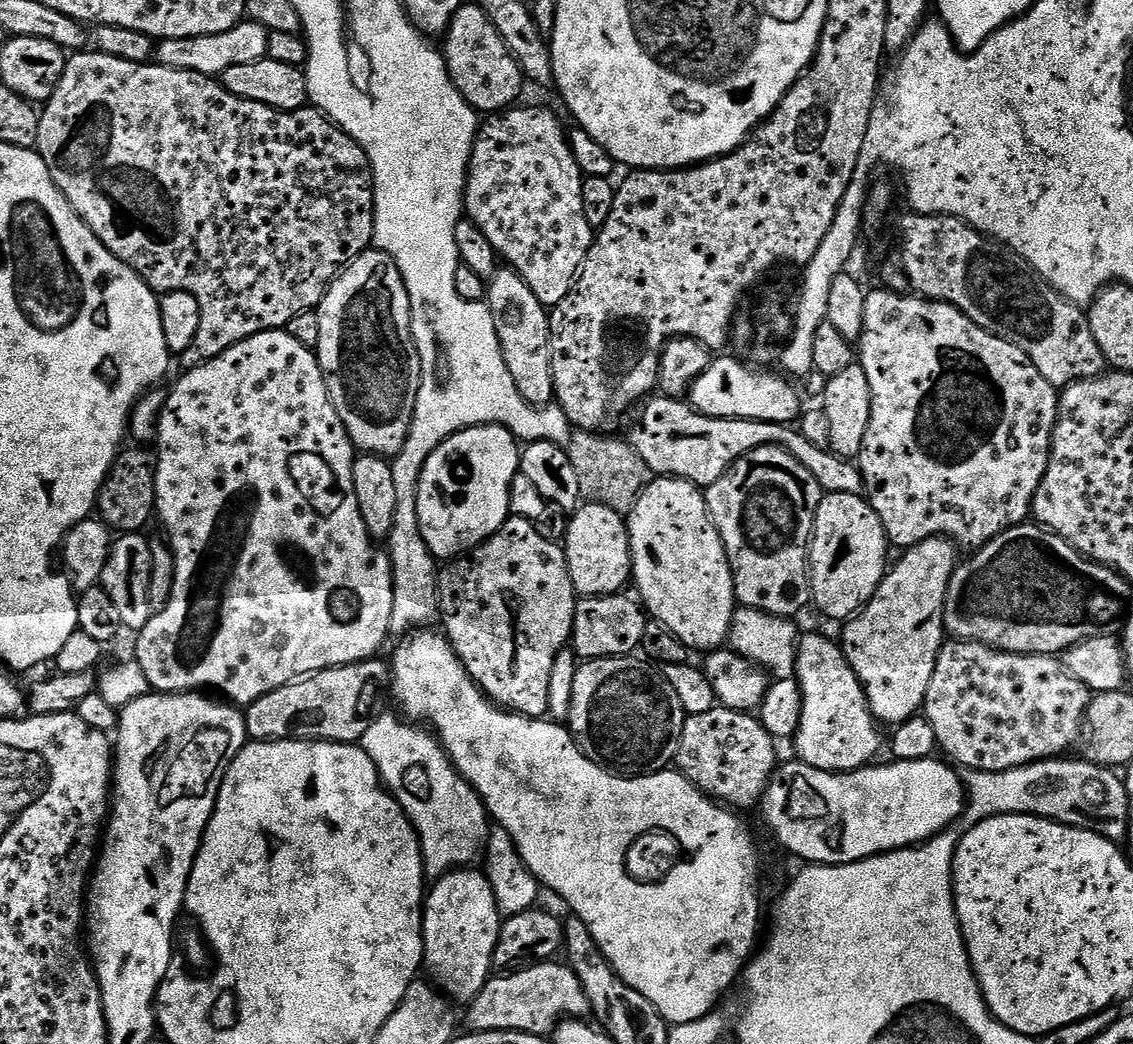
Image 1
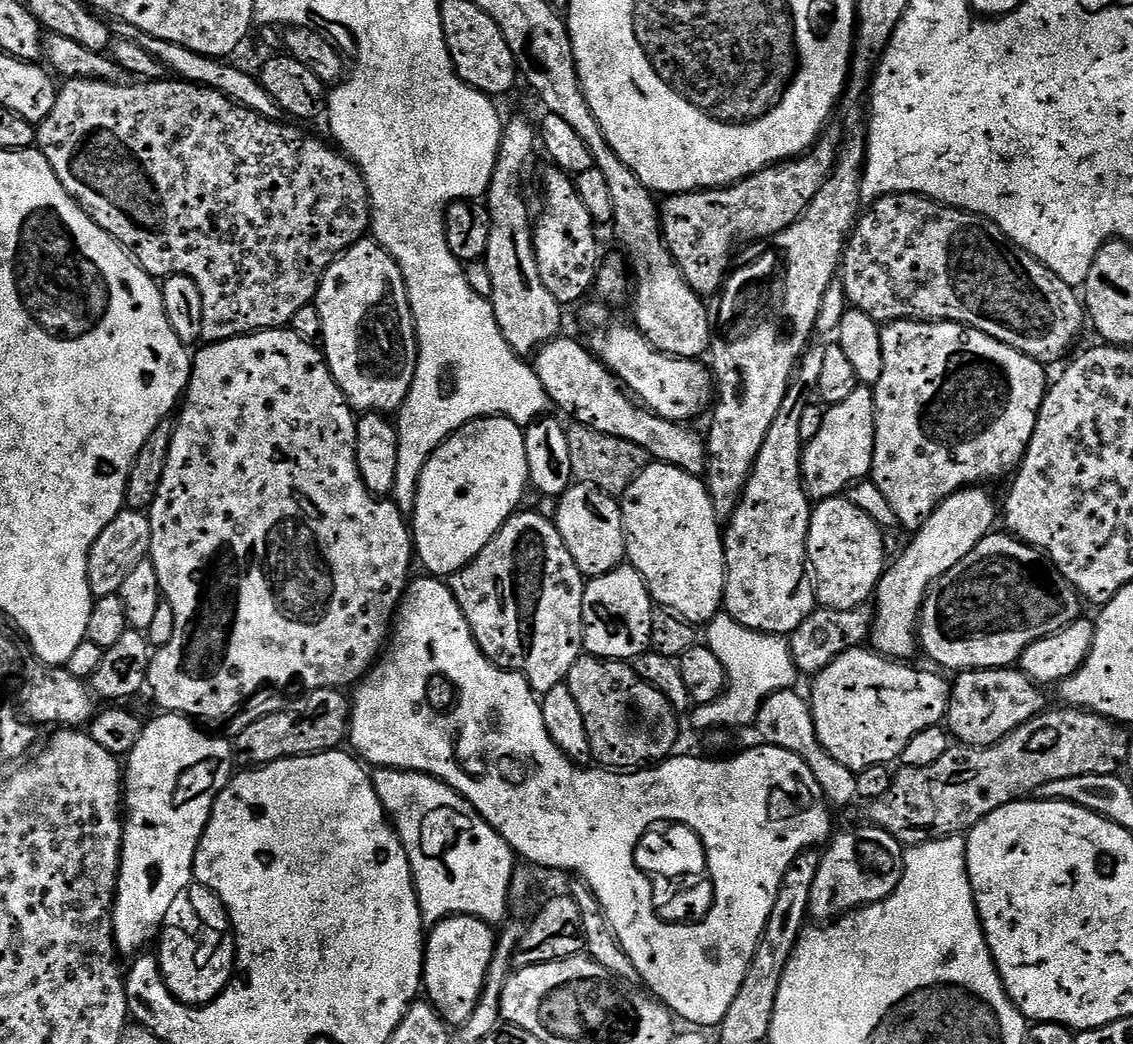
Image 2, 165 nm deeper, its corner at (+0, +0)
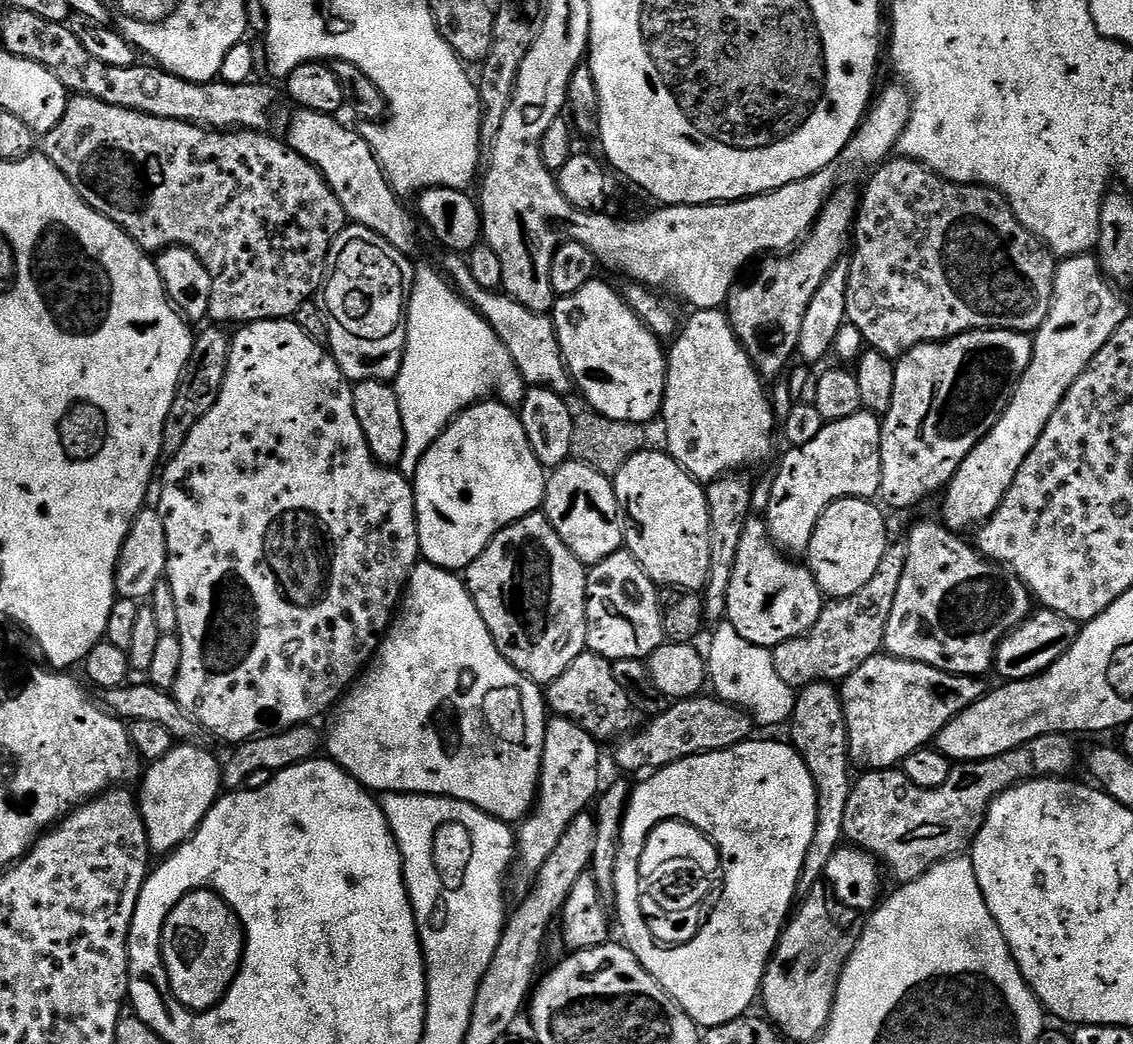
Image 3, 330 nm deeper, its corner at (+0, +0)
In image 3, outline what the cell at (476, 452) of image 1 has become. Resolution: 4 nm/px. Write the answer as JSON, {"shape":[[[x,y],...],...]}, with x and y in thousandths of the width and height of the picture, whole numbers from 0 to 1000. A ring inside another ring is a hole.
{"shape":[[[428,381],[422,387],[417,387],[416,391],[410,391],[389,416],[381,426],[374,433],[374,438],[367,446],[367,454],[363,461],[365,481],[367,482],[367,514],[371,520],[371,532],[379,540],[383,540],[387,544],[396,546],[410,546],[414,540],[424,534],[425,527],[435,513],[442,506],[447,506],[455,498],[460,498],[462,494],[468,494],[474,489],[480,482],[480,468],[482,466],[482,449],[473,442],[473,436],[468,431],[468,423],[464,420],[464,412],[461,408],[458,398],[449,388],[441,386],[437,381]]]}

